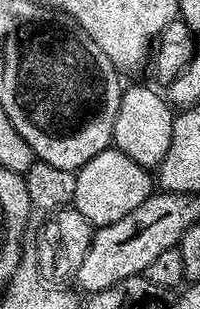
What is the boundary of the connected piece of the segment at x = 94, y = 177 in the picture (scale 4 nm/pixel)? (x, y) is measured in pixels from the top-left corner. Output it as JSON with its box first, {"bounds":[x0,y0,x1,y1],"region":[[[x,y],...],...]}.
{"bounds":[72,146,155,226],"region":[[[112,146],[95,154],[95,158],[77,169],[75,175],[77,181],[72,207],[94,226],[119,222],[119,218],[131,214],[135,206],[143,206],[146,198],[155,191],[155,180],[150,169],[139,166],[139,162],[127,158],[127,154]]]}

